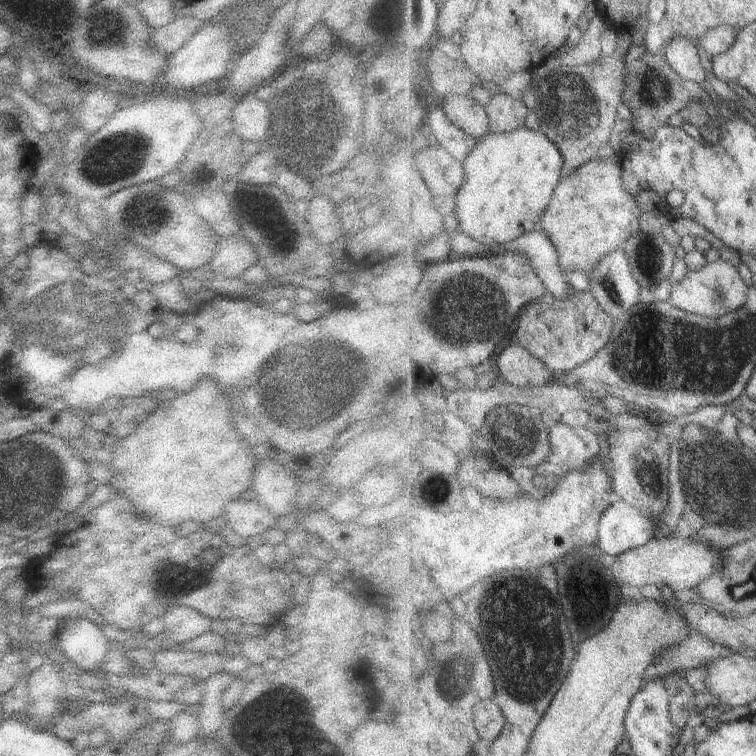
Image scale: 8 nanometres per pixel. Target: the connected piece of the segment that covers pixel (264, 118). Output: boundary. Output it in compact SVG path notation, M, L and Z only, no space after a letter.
M248 93L233 114L235 131L243 142L266 142L266 128L270 136L272 118L266 96Z

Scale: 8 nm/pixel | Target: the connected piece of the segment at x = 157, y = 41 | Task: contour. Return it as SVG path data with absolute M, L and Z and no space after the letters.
M194 16L176 17L168 26L158 28L150 36L150 44L162 54L174 54L194 38L194 35L205 25L204 20Z

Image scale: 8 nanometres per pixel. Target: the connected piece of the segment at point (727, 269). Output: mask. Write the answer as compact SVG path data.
M719 259L708 263L702 270L689 269L683 280L672 291L665 288L662 294L666 295L674 306L688 312L710 318L722 318L746 306L746 302L750 300L750 289L740 272L740 267Z

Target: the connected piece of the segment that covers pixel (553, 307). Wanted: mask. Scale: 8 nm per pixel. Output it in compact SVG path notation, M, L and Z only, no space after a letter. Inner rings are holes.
M572 287L570 296L564 298L564 300L557 298L553 304L540 300L529 304L523 309L517 321L516 342L528 348L534 356L546 361L546 364L554 372L572 372L572 370L592 360L601 350L608 346L610 340L613 339L616 323L616 319L600 306L600 302L592 292L589 290L579 291Z

